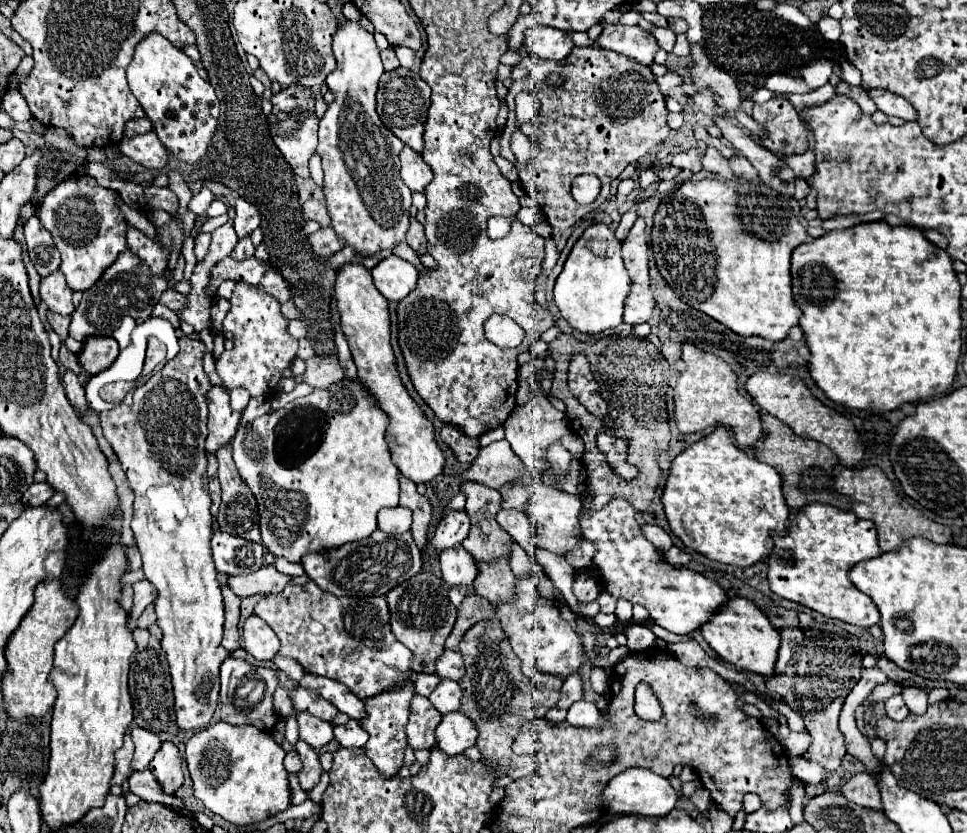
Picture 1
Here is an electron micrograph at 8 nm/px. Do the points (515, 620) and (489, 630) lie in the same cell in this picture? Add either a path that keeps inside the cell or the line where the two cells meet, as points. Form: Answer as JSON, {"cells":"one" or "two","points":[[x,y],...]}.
{"cells":"two","points":[[495,617],[499,625],[501,625],[514,654],[518,655],[524,674]]}

